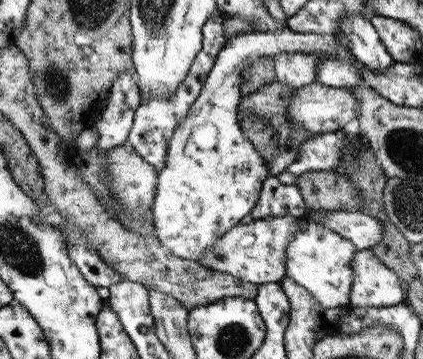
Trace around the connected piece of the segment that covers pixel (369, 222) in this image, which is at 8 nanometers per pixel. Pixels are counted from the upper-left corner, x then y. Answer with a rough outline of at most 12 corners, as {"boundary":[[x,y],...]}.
{"boundary":[[322,210],[320,224],[357,250],[384,239],[377,217],[354,210]]}

